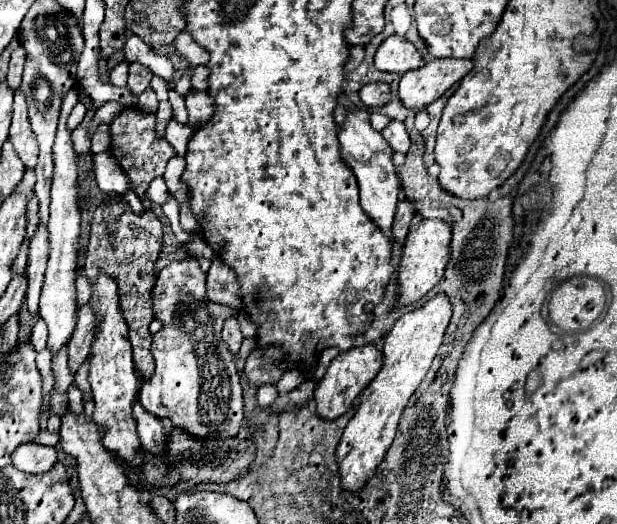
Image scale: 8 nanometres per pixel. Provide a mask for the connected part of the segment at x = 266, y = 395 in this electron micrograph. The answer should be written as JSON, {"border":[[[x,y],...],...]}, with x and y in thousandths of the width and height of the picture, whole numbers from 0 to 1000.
{"border":[[[431,731],[418,742],[418,754],[415,754],[415,765],[421,777],[434,777],[447,765],[451,758],[451,742],[447,742],[447,731]]]}

